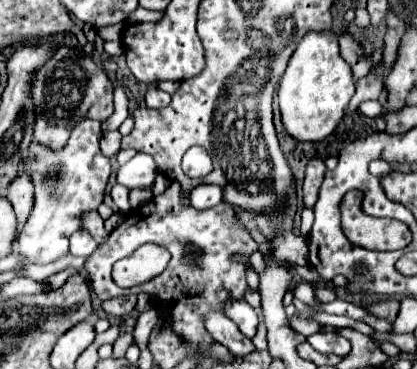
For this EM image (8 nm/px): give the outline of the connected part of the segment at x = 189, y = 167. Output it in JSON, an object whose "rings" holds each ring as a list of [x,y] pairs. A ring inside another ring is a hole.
{"rings":[[[192,147],[182,158],[182,169],[191,178],[203,178],[212,171],[212,159],[206,149]],[[202,167],[202,169],[200,169]]]}

